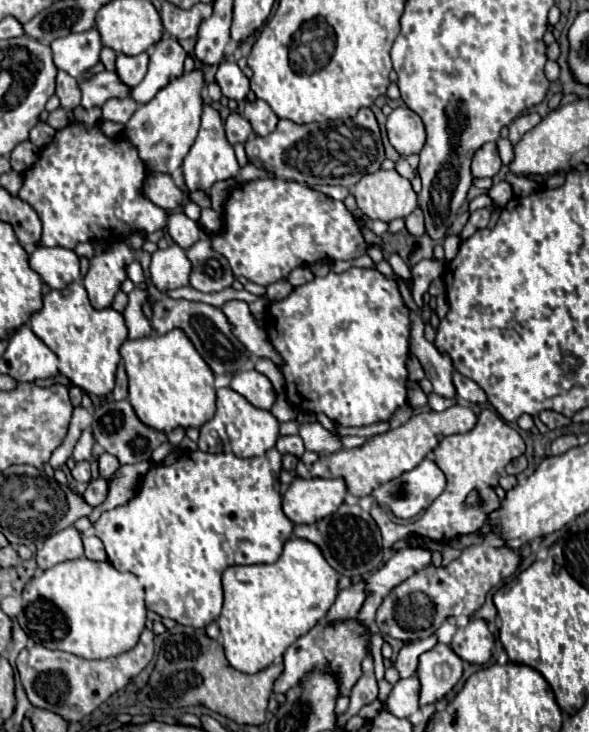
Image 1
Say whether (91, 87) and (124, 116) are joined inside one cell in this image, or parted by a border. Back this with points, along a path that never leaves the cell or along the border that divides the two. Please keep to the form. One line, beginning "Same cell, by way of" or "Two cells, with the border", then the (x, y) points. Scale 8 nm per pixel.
Two cells, with the border (101, 108), (104, 107), (104, 104), (107, 103), (108, 100), (111, 100), (115, 97), (121, 99), (129, 99)

